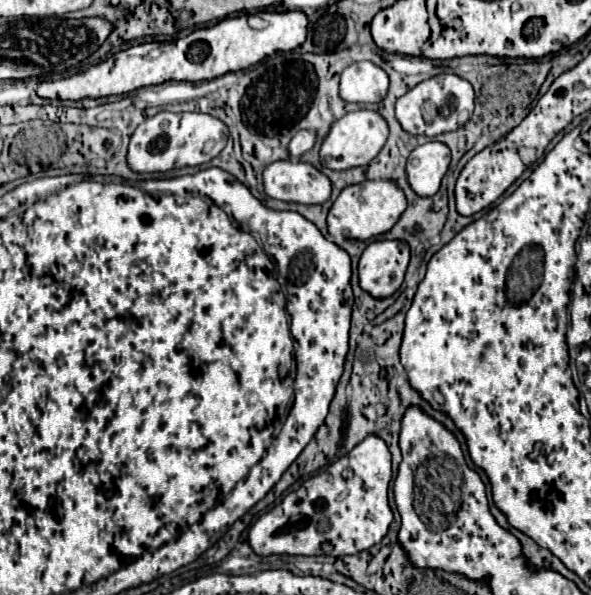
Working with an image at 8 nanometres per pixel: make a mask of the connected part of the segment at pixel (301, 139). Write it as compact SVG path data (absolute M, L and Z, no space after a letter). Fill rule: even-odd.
M299 130L293 140L289 142L289 150L291 150L291 158L299 158L301 154L305 154L307 150L311 150L315 144L315 132L311 130Z

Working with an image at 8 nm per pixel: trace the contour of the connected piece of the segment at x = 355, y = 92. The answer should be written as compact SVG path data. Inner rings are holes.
M369 60L355 62L341 74L341 98L347 102L379 102L387 88L387 72Z

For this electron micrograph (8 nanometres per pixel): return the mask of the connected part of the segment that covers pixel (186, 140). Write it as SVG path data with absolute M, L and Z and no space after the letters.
M159 112L137 126L131 136L127 162L135 172L165 172L171 168L199 166L215 158L227 144L229 128L223 120L201 112Z

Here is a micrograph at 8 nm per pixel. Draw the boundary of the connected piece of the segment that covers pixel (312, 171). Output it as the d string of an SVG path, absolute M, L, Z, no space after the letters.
M277 160L263 170L267 196L297 204L323 204L331 196L329 178L309 162Z

